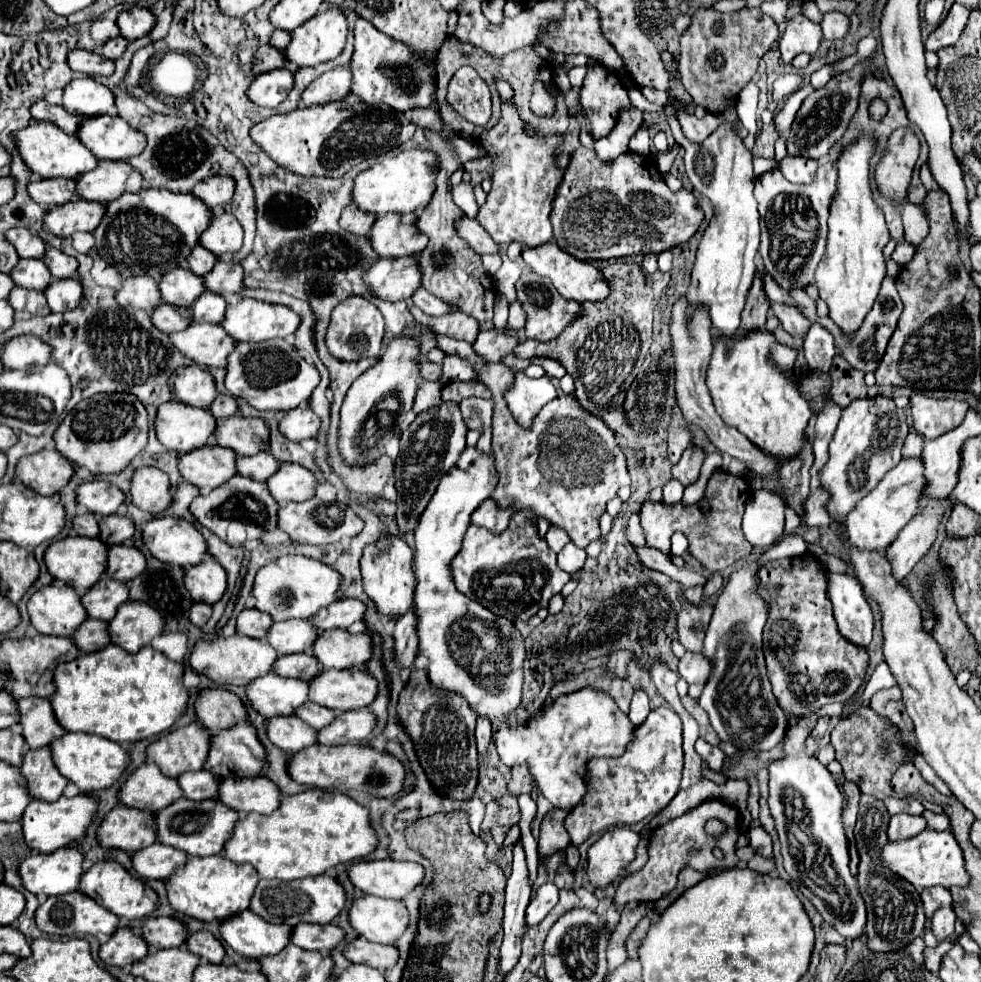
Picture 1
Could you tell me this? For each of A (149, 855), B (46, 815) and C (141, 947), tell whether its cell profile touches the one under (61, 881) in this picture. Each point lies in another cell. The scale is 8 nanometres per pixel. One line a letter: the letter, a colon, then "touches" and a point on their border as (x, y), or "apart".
A: apart
B: touches (50, 851)
C: apart

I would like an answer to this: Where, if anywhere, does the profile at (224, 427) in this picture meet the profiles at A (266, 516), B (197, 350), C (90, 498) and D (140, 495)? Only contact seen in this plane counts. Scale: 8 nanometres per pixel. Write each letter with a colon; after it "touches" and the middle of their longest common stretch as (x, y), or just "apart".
A: apart
B: apart
C: apart
D: apart

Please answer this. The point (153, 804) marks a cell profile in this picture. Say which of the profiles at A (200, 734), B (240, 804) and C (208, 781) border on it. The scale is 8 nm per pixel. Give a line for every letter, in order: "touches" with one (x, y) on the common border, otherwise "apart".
A: touches (161, 769)
B: apart
C: touches (180, 786)

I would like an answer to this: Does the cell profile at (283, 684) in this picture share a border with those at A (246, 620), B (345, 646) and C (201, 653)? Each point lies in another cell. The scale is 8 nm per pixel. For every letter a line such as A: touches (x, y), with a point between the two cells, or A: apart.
A: apart
B: apart
C: touches (258, 677)

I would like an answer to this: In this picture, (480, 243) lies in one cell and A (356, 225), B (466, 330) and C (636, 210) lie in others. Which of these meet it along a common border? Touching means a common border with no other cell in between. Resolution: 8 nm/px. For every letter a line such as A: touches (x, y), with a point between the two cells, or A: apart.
A: apart
B: apart
C: apart

